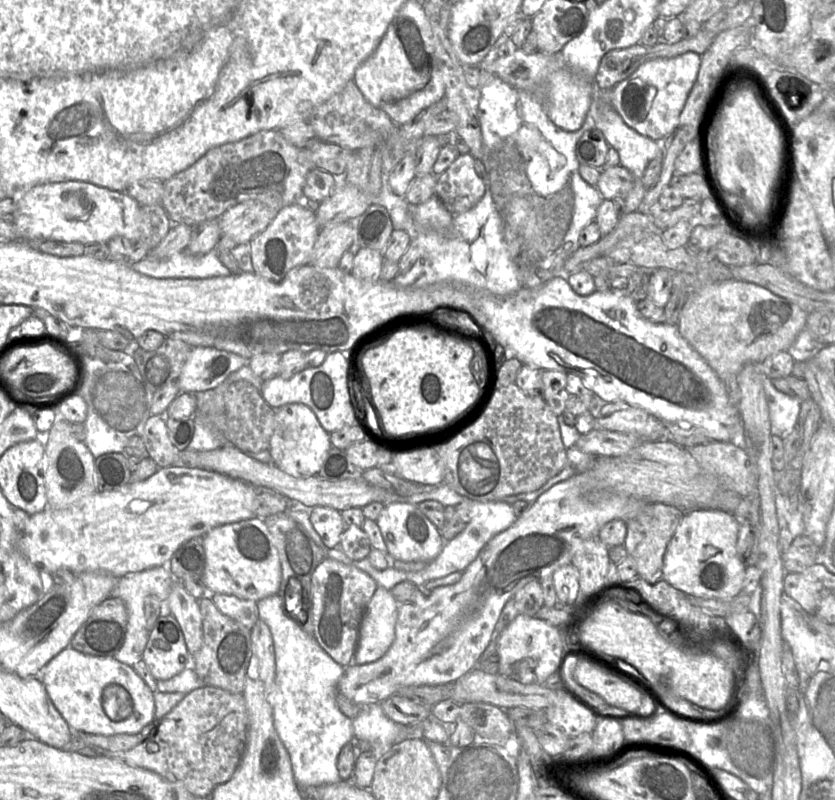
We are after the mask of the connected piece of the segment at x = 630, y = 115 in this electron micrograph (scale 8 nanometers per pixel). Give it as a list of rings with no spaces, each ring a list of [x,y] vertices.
[[[695,52],[647,61],[613,87],[609,92],[609,102],[628,127],[640,135],[661,142],[677,126],[700,65],[701,55]]]

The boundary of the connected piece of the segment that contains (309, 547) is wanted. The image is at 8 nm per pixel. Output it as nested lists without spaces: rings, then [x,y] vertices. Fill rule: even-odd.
[[[285,512],[268,515],[264,521],[278,550],[282,579],[278,594],[283,611],[309,634],[314,634],[312,621],[312,574],[316,567],[327,557],[329,548],[319,546],[306,529]]]

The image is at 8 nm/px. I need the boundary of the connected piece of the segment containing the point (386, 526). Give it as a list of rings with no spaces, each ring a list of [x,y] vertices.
[[[406,502],[385,504],[376,522],[389,554],[396,560],[430,562],[439,555],[446,542],[440,530],[419,509],[418,504]]]

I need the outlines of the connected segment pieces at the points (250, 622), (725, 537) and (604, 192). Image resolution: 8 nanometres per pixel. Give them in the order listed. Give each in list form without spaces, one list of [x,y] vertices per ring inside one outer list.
[[[215,593],[212,598],[216,607],[226,616],[252,629],[259,619],[257,602],[240,599],[233,595]]]
[[[714,509],[686,511],[671,538],[663,561],[663,580],[687,595],[732,600],[743,593],[746,565],[737,553],[740,520]]]
[[[622,165],[602,168],[596,188],[603,199],[625,199],[634,185],[631,172]]]

